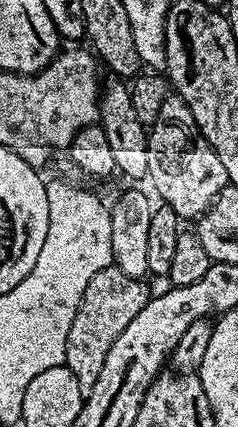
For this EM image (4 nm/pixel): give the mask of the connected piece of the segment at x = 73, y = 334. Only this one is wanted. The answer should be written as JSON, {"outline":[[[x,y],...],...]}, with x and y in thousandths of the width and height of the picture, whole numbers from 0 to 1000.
{"outline":[[[483,618],[429,628],[429,637],[408,637],[395,656],[361,665],[311,759],[294,759],[294,787],[277,787],[269,836],[269,855],[307,871],[349,925],[361,927],[395,909],[429,871],[429,852],[445,852],[445,834],[462,815],[479,815],[479,796],[496,796],[529,759],[546,759],[546,749],[563,749],[563,740],[613,721],[630,681],[605,665],[592,653],[529,646],[529,637],[500,632]]]}

